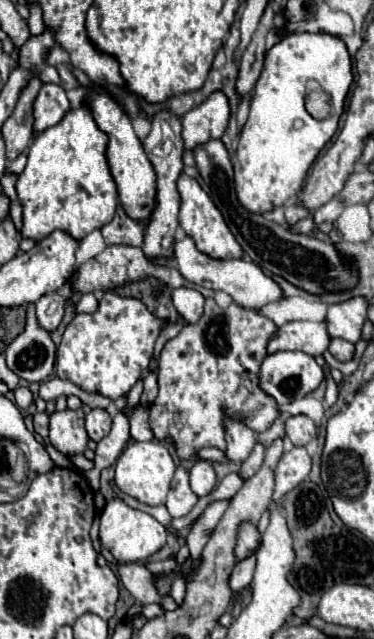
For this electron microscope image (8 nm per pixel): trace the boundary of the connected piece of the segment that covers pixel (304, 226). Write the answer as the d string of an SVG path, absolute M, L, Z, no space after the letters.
M308 216L308 218L304 218L304 220L296 222L296 224L292 224L288 230L290 230L290 232L294 232L294 234L312 234L312 230L314 230L312 216Z

